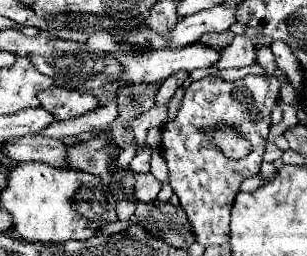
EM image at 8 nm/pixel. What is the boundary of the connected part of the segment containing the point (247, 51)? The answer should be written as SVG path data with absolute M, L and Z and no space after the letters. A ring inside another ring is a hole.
M237 34L235 40L221 50L221 58L215 62L215 68L243 68L255 64L255 46L249 36Z

